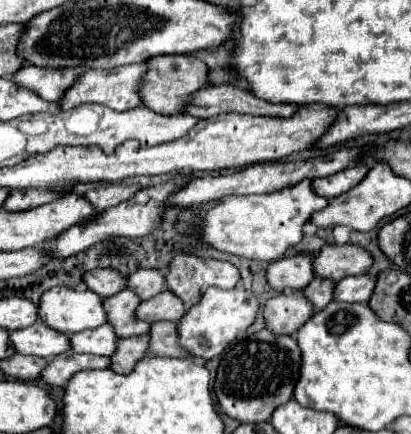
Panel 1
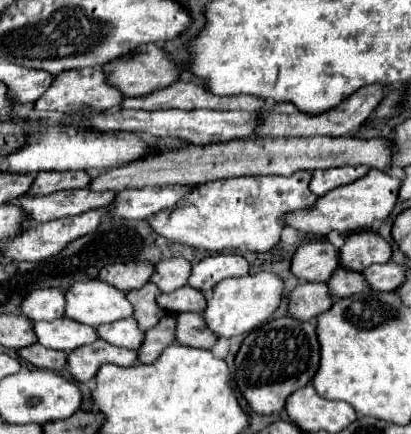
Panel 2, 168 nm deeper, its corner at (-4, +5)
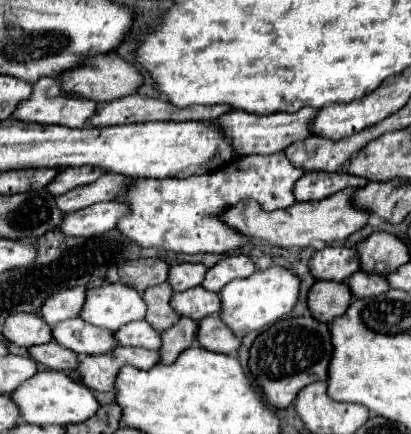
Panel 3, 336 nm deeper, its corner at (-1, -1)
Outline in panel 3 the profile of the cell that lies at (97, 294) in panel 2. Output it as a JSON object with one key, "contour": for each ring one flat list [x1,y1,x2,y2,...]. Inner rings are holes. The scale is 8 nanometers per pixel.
{"contour":[[102,284,86,292,84,308,80,318,98,328,108,328,116,332,132,320,142,320,146,314,146,304,134,288,124,284]]}

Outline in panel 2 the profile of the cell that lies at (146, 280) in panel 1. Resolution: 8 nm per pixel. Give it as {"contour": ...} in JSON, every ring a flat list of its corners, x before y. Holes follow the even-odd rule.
{"contour":[[185,258,161,260,155,268,155,274,153,274,151,282,155,282,161,292,173,292,173,290,187,284,189,274,191,274,191,266,193,264]]}

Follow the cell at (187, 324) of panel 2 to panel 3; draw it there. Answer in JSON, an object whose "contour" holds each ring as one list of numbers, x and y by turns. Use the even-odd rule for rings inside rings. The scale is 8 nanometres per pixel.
{"contour":[[216,314,198,320,196,340,204,350,210,350,210,352,230,354,240,348,240,340,228,328,224,328,224,324]]}

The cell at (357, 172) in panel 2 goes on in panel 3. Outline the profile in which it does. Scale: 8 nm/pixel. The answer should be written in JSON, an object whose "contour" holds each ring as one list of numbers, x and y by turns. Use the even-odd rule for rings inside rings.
{"contour":[[308,172,296,182,294,196,298,202,322,200,344,188,362,188,364,184,368,184,368,180,350,176,348,172]]}

